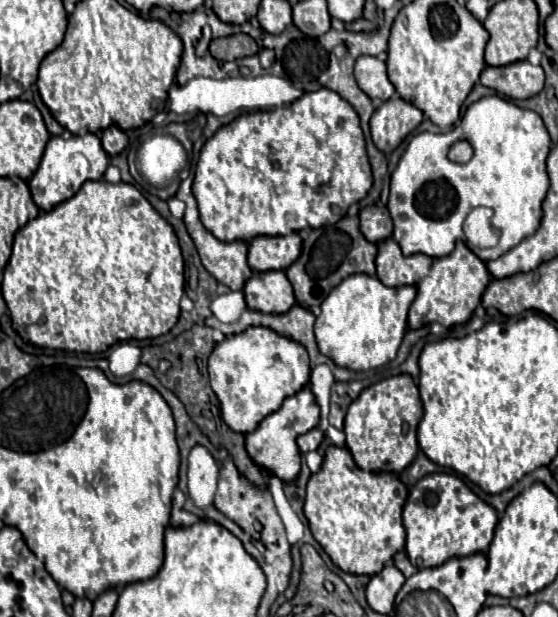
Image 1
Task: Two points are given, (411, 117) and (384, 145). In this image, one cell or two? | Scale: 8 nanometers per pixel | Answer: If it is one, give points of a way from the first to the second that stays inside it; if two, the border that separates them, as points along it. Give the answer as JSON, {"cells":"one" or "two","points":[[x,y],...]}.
{"cells":"one","points":[[387,147]]}

